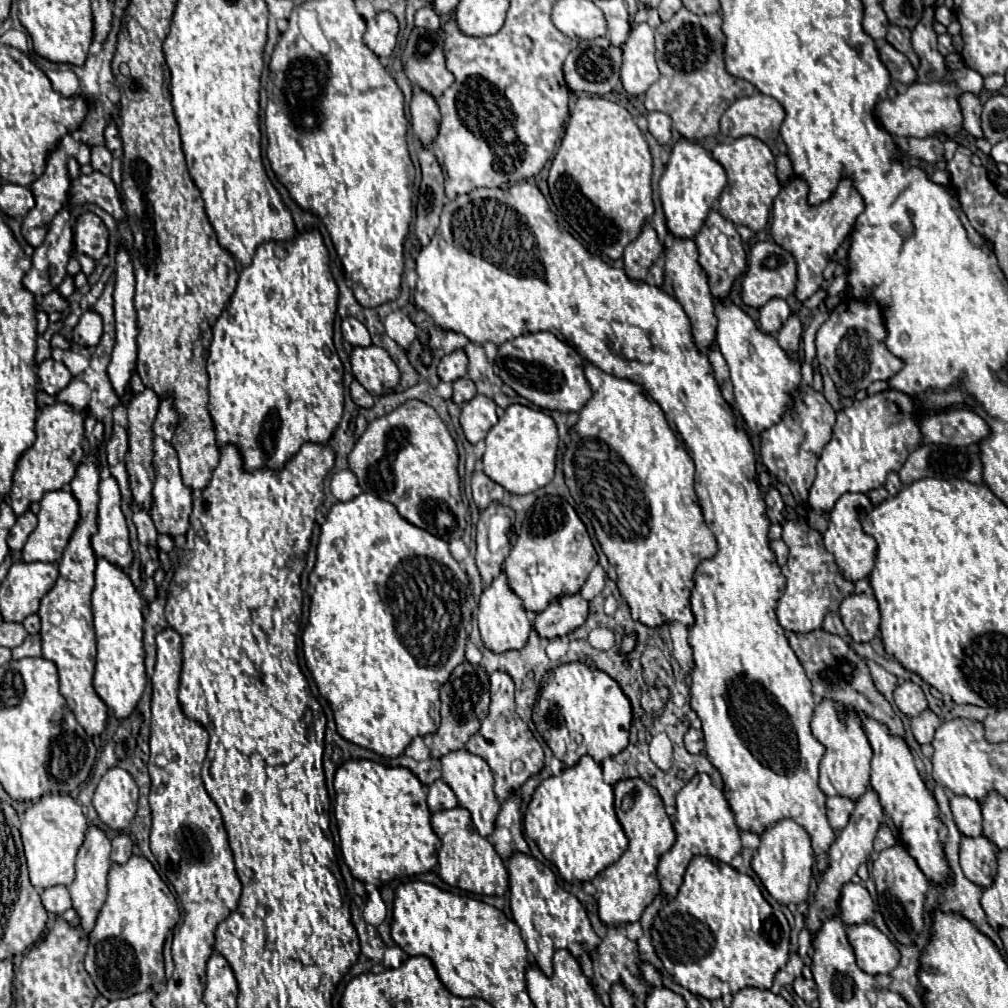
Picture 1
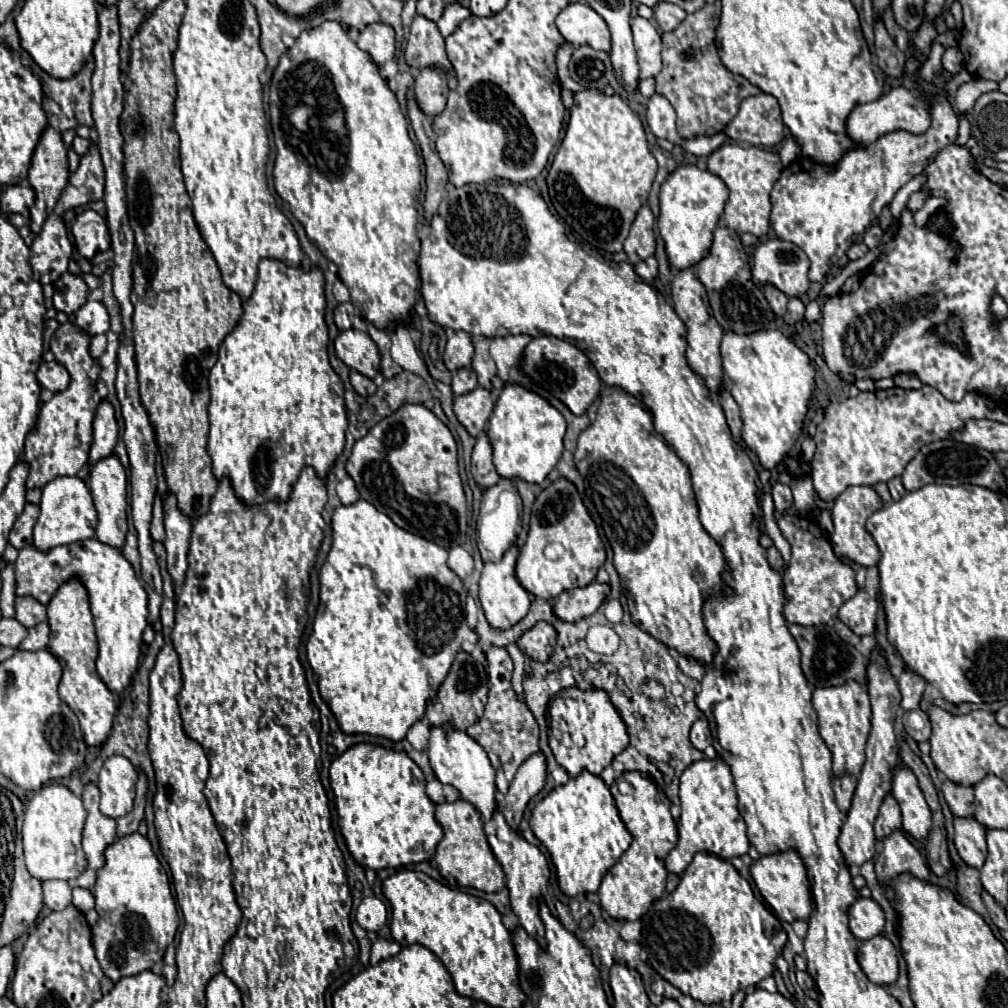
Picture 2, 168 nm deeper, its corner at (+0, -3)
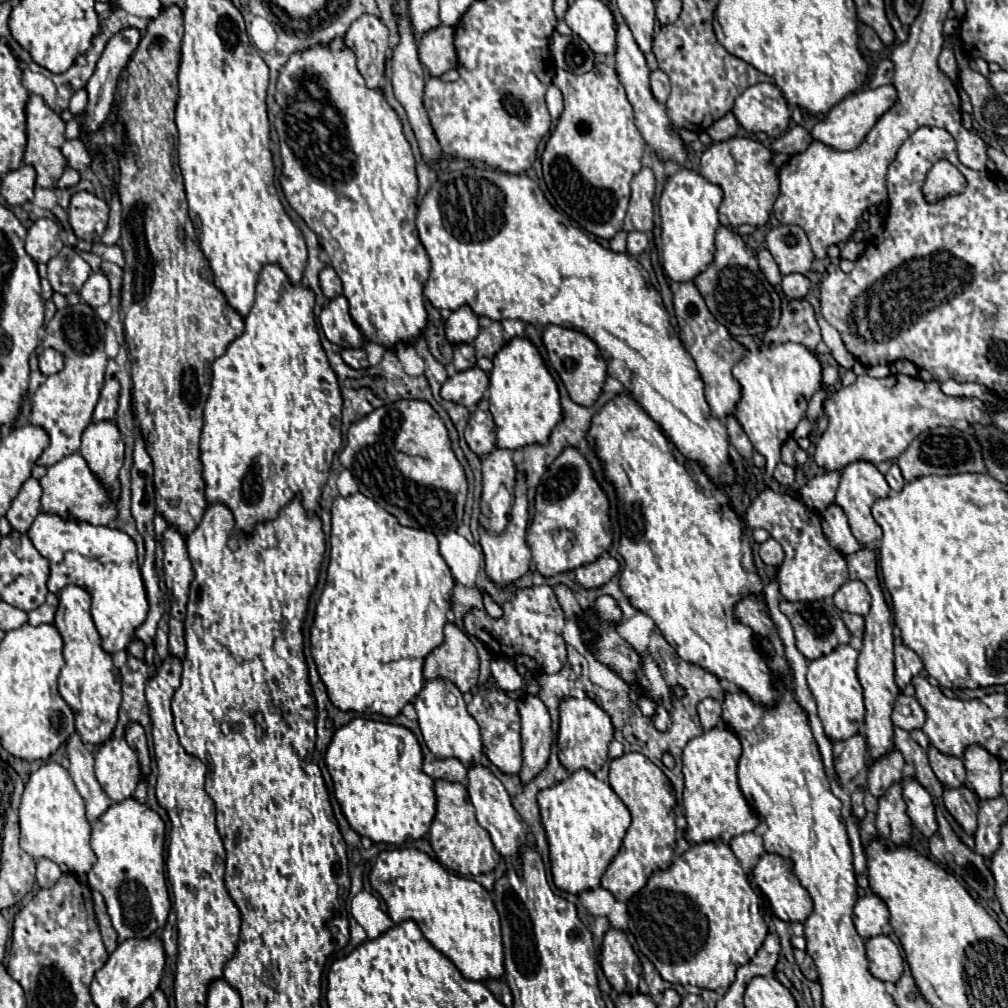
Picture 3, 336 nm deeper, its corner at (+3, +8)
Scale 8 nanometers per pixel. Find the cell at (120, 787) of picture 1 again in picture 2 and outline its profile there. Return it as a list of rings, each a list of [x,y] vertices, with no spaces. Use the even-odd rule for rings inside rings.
[[[112,756],[104,762],[98,778],[100,812],[110,818],[122,818],[132,810],[138,774],[128,758]]]

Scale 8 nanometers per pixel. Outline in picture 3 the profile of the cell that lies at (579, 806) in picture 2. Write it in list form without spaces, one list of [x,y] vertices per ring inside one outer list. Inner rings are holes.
[[[581,769],[565,781],[539,791],[537,801],[541,809],[541,823],[547,831],[551,873],[557,889],[573,895],[597,889],[601,875],[617,855],[631,823],[625,803],[617,797],[609,783],[599,781],[587,769]]]

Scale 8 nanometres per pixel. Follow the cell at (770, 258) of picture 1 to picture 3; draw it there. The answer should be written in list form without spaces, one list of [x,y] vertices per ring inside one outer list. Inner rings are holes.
[[[779,225],[769,231],[765,245],[775,257],[779,271],[789,273],[809,273],[813,263],[813,251],[809,247],[807,235],[797,225]]]

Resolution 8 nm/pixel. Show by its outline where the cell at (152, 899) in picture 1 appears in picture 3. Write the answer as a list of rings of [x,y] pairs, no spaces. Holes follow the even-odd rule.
[[[129,797],[121,803],[111,805],[91,827],[91,849],[97,855],[97,863],[87,873],[87,883],[91,889],[97,889],[107,903],[107,911],[115,931],[119,933],[119,943],[131,937],[147,937],[159,931],[171,907],[167,883],[165,883],[165,823],[163,819],[145,803],[139,803],[135,797]]]

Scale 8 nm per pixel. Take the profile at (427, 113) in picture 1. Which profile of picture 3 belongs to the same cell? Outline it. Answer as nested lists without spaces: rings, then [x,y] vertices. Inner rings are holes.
[[[439,25],[427,31],[419,41],[419,59],[427,67],[433,77],[457,67],[457,53],[455,53],[455,29],[447,25]]]

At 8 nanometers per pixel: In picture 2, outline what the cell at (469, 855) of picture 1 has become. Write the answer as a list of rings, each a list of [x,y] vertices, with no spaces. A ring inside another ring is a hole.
[[[456,800],[452,804],[436,806],[436,820],[444,830],[444,838],[436,846],[436,866],[440,876],[452,888],[476,888],[482,892],[500,892],[506,888],[506,876],[494,854],[490,852],[490,844],[486,844],[484,822],[472,804],[466,800]]]

